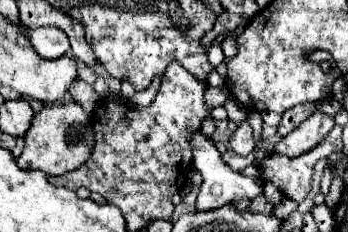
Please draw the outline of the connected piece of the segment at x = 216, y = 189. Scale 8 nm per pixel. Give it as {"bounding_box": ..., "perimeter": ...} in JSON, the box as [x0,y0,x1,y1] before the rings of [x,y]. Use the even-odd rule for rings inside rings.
{"bounding_box":[190,131,262,211],"perimeter":[[[196,131],[190,135],[190,145],[192,145],[192,165],[202,173],[202,185],[200,185],[200,193],[196,199],[196,209],[198,211],[212,211],[218,207],[224,207],[228,203],[240,201],[240,199],[254,199],[262,193],[262,183],[258,183],[256,177],[246,177],[238,171],[234,171],[230,165],[224,163],[220,151],[216,149],[214,141],[210,141],[208,137],[202,135],[202,131]]]}

